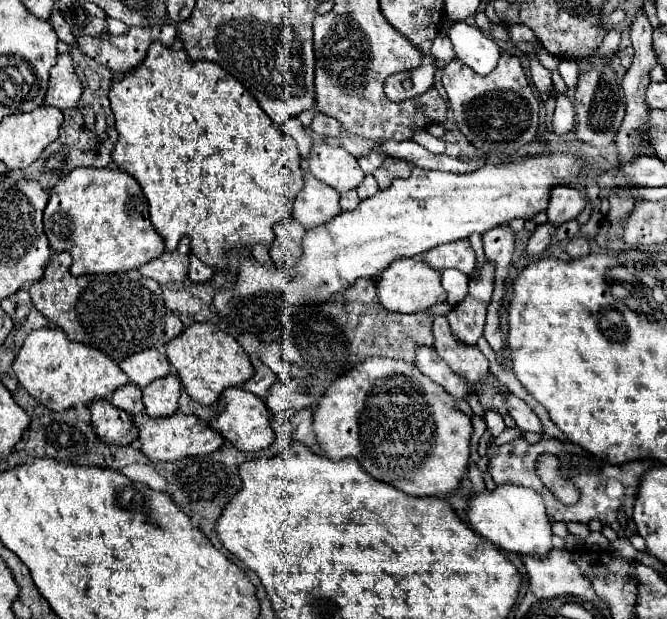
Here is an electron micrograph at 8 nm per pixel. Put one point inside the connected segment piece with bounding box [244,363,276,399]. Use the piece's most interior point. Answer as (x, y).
(263, 379)

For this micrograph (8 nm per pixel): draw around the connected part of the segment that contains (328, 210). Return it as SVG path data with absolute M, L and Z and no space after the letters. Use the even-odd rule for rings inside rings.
M306 173L306 185L294 203L294 219L302 223L306 231L326 225L342 211L338 199L340 195L332 187Z

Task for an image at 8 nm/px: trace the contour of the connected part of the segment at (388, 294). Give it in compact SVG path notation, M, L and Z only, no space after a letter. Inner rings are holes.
M404 257L400 261L394 261L378 279L378 299L382 307L388 311L416 313L416 311L426 311L432 305L444 303L446 291L440 283L440 271L428 267L426 261L422 261L420 257L410 257L410 259Z

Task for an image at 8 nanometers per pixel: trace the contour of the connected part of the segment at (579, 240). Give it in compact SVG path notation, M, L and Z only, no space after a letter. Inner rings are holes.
M574 237L568 245L566 245L566 253L570 255L570 259L580 259L584 255L588 255L590 251L590 245L584 237Z

